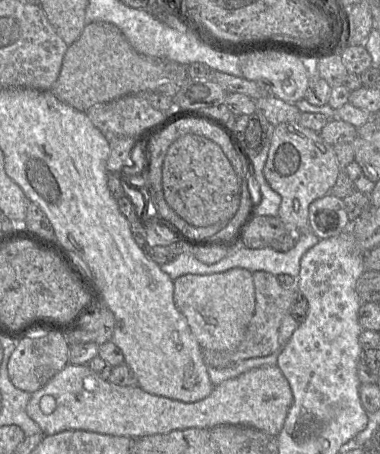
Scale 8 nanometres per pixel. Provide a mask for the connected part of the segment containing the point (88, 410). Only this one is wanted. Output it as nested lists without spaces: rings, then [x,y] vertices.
[[[70,363],[31,394],[26,411],[44,435],[84,430],[130,438],[188,428],[210,430],[218,425],[250,426],[276,437],[293,402],[289,383],[277,365],[255,368],[228,379],[216,385],[209,396],[192,403],[153,395],[139,386],[118,386],[101,378],[87,364]]]

